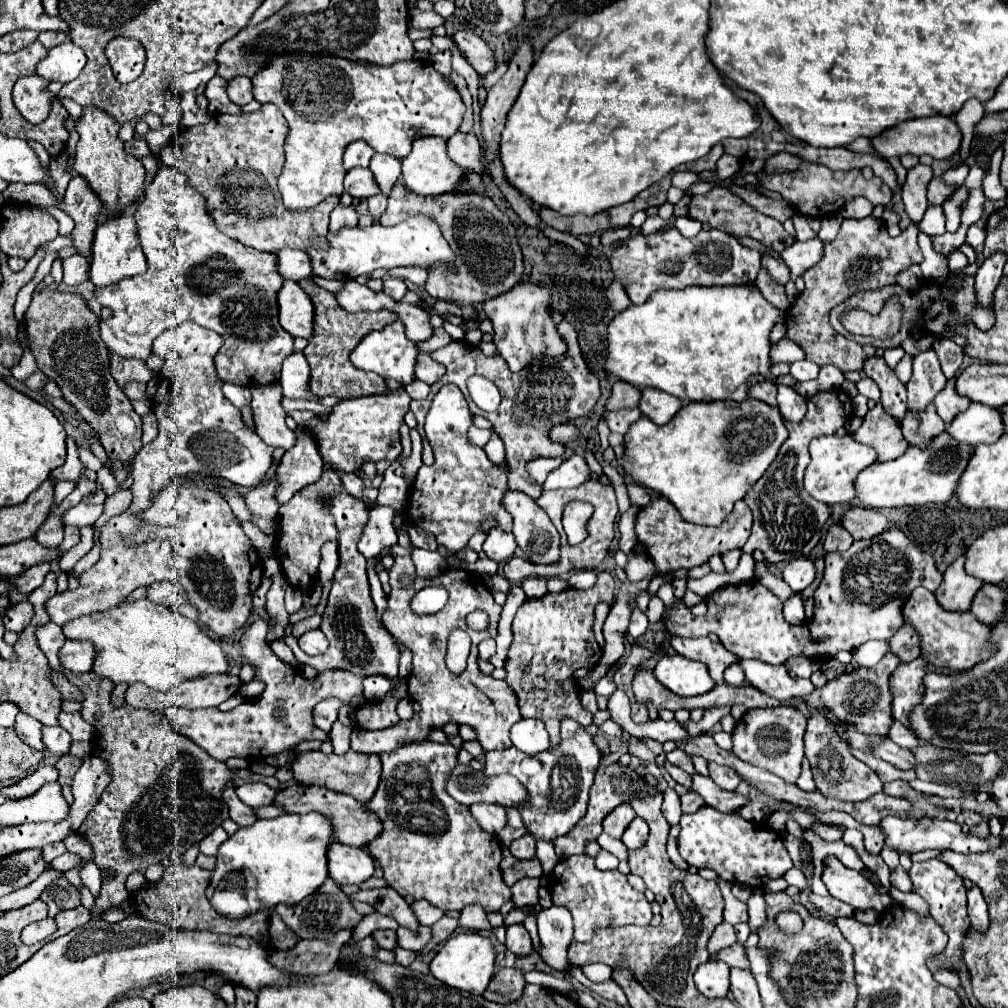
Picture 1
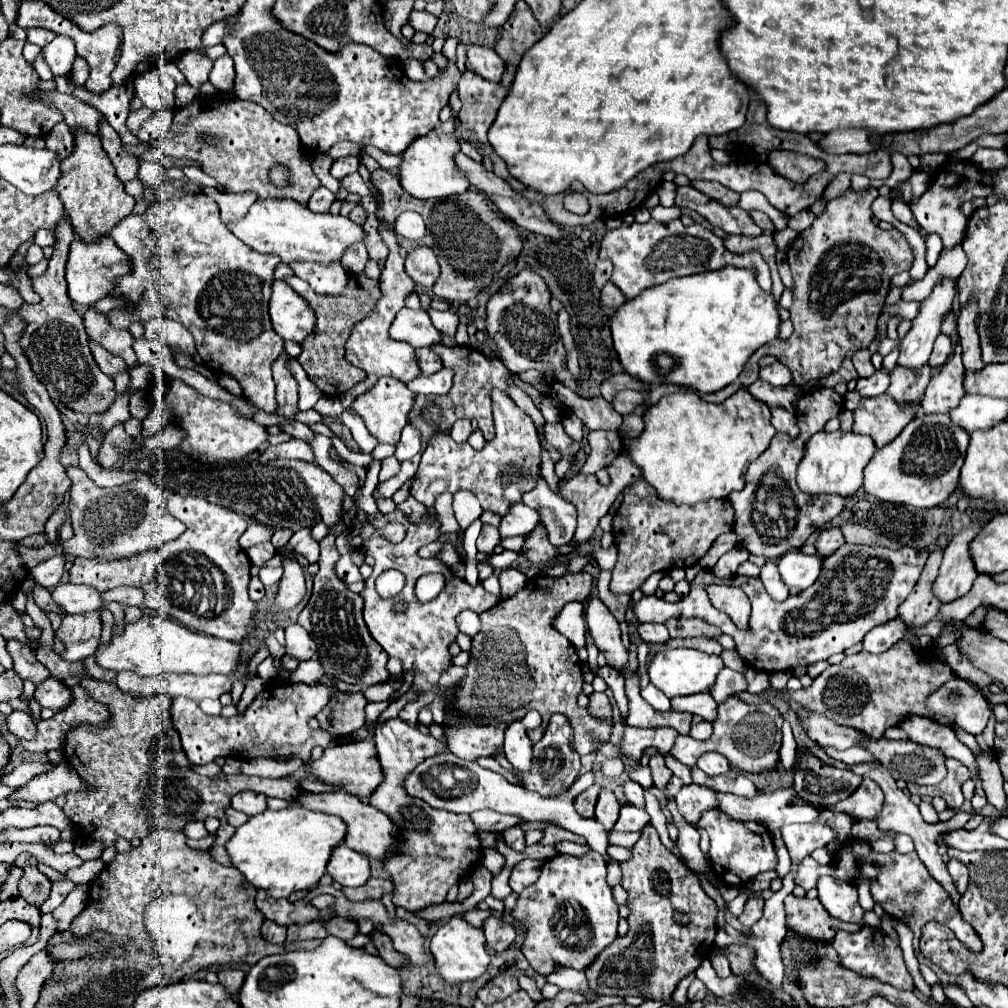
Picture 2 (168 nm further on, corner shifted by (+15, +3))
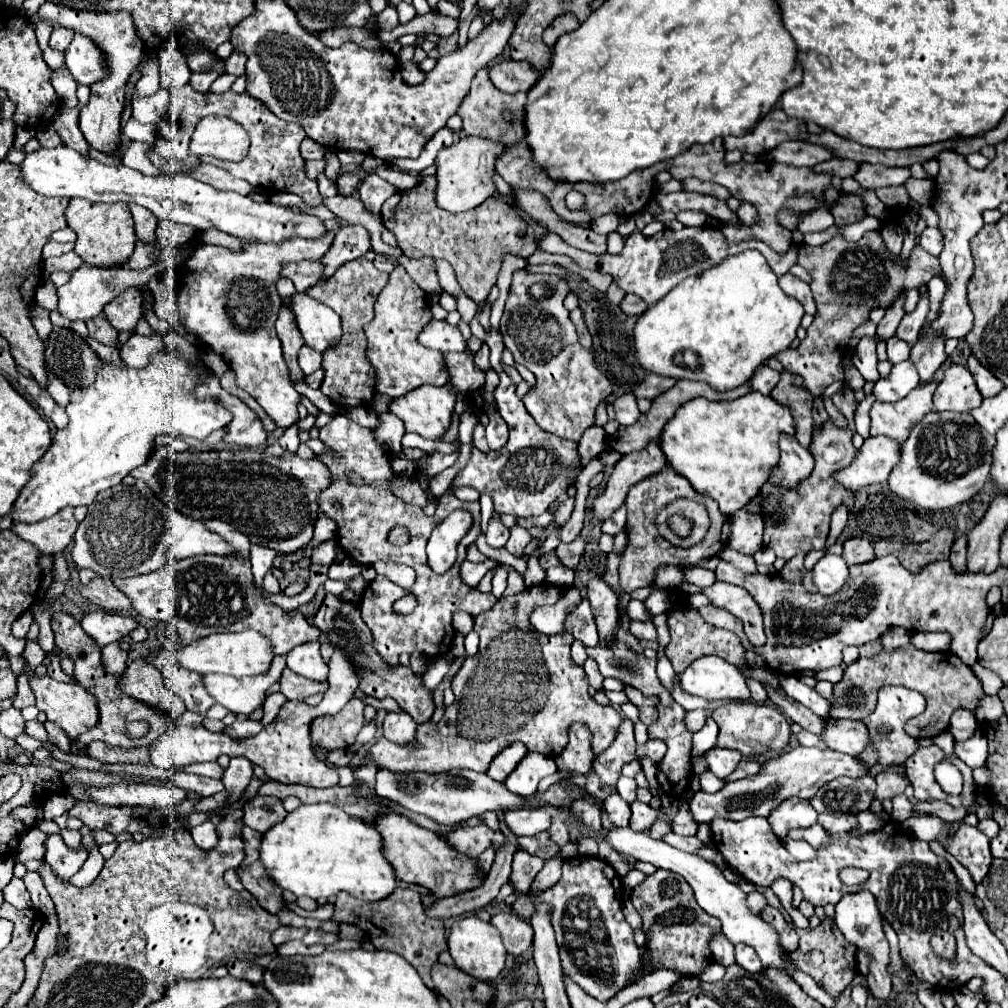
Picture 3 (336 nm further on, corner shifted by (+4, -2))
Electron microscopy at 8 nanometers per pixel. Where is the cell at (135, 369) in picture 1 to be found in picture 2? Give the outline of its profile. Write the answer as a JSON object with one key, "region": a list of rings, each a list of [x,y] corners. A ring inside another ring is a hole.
{"region":[[[89,308],[85,312],[83,320],[85,320],[85,330],[87,330],[89,340],[97,342],[99,346],[103,346],[113,356],[123,358],[129,368],[137,366],[137,356],[133,352],[133,336],[129,334],[129,330],[117,330],[117,328],[113,328],[107,322],[105,314],[95,312],[93,308]]]}

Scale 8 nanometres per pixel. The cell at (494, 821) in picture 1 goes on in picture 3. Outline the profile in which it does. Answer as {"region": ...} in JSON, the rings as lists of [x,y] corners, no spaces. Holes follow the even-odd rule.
{"region":[[[512,809],[512,811],[506,811],[504,821],[510,827],[510,831],[514,831],[518,837],[548,831],[550,825],[552,825],[550,815],[546,811],[538,811],[538,809]]]}

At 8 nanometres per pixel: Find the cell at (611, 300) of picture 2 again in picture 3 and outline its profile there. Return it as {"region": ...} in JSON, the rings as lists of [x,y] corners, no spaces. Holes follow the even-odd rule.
{"region":[[[626,295],[624,301],[620,303],[620,307],[622,307],[622,311],[626,315],[636,315],[636,317],[642,315],[648,309],[648,305],[640,297],[636,297],[636,295]]]}

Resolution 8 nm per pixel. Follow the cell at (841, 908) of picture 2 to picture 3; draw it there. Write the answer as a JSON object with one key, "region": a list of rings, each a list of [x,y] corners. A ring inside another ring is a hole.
{"region":[[[858,891],[858,893],[850,893],[850,895],[844,895],[838,905],[836,905],[836,927],[844,933],[846,941],[850,941],[852,945],[856,945],[858,949],[862,949],[872,961],[870,961],[870,969],[868,969],[868,977],[866,977],[866,983],[868,983],[868,989],[870,993],[876,997],[876,999],[888,999],[890,995],[890,973],[886,969],[888,965],[888,953],[890,953],[890,945],[888,945],[888,939],[884,935],[884,927],[882,927],[882,915],[876,907],[876,899],[872,897],[872,893],[868,891]]]}

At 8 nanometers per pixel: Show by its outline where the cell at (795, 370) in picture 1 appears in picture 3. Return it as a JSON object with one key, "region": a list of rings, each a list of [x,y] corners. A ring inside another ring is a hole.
{"region":[[[762,365],[760,369],[756,369],[756,373],[750,377],[750,389],[752,391],[758,391],[762,395],[770,395],[770,391],[774,389],[774,385],[778,383],[780,379],[780,373],[770,369],[768,365]]]}

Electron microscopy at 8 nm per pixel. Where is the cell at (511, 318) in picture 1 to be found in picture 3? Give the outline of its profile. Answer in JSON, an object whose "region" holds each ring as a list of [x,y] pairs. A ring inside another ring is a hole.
{"region":[[[520,269],[512,275],[512,285],[510,285],[510,295],[506,299],[506,307],[504,307],[504,315],[500,321],[500,333],[504,337],[504,345],[506,349],[514,355],[514,359],[528,367],[534,375],[536,375],[536,385],[534,389],[530,389],[522,401],[524,407],[528,409],[528,413],[534,419],[540,419],[540,427],[552,435],[564,437],[564,439],[572,439],[572,441],[580,441],[582,433],[594,425],[596,421],[596,407],[598,403],[612,393],[612,385],[610,379],[602,373],[602,369],[596,365],[594,361],[594,351],[592,349],[584,349],[578,343],[578,335],[576,329],[568,317],[568,311],[564,309],[562,301],[564,297],[570,293],[568,281],[556,275],[536,275],[530,273],[526,269]]]}

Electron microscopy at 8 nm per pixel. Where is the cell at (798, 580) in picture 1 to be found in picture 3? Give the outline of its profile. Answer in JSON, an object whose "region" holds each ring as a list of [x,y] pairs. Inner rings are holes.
{"region":[[[824,555],[814,565],[814,583],[822,595],[834,595],[846,581],[848,581],[848,565],[844,557],[838,555]]]}

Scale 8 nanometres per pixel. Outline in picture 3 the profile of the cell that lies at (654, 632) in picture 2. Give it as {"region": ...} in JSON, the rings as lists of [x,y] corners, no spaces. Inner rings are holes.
{"region":[[[630,621],[630,633],[636,639],[654,639],[656,641],[656,629],[652,621]]]}

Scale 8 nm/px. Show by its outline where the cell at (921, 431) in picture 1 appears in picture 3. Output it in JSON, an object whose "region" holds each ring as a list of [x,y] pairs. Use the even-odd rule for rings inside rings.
{"region":[[[932,331],[928,337],[920,339],[910,353],[910,361],[916,365],[920,373],[920,381],[928,383],[936,369],[946,361],[946,351],[944,351],[944,335],[940,331]]]}

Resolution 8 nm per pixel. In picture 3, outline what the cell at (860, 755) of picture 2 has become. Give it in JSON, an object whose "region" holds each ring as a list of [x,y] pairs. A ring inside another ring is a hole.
{"region":[[[804,729],[796,735],[796,741],[798,741],[798,745],[806,745],[806,747],[822,747],[822,749],[826,749],[826,745],[818,739],[818,735],[808,733],[808,731],[804,731]]]}

